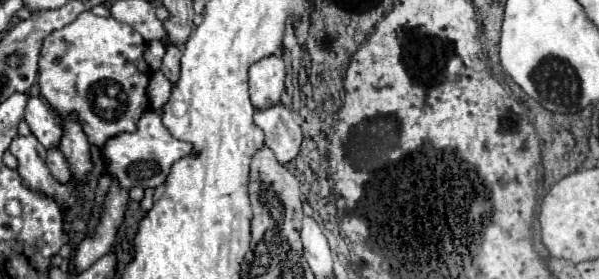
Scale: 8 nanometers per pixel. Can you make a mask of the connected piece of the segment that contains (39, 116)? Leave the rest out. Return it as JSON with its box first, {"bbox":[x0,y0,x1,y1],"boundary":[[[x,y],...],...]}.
{"bbox":[25,97,63,149],"boundary":[[[29,97],[25,109],[25,123],[29,125],[31,133],[39,139],[39,143],[47,149],[53,147],[53,143],[59,143],[63,135],[61,127],[55,121],[55,115],[39,97]]]}

